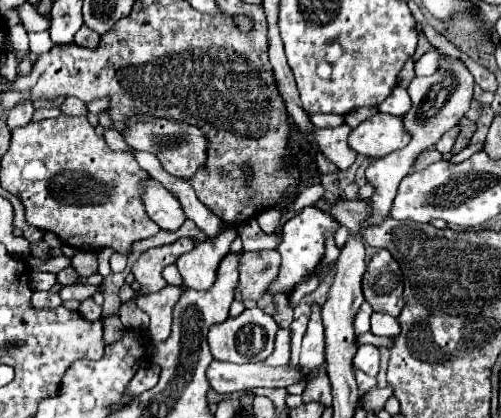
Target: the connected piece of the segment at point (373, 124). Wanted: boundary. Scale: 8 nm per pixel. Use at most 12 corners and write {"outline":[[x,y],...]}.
{"outline":[[377,112],[349,134],[367,158],[405,148],[399,116]]}

